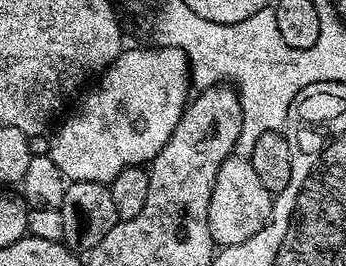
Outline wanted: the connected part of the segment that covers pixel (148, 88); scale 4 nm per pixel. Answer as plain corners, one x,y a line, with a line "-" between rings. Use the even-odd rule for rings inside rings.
152,45
130,47
120,51
119,56
103,68
94,80
95,88
76,105
75,112
59,128
54,128
56,131
51,139
49,154
57,169
61,169
69,181
110,184
121,169
150,164
161,149
165,149
165,141
173,137
173,129
177,129
177,121
181,121
183,110
187,108
193,91
187,54
179,47
162,48
160,51

